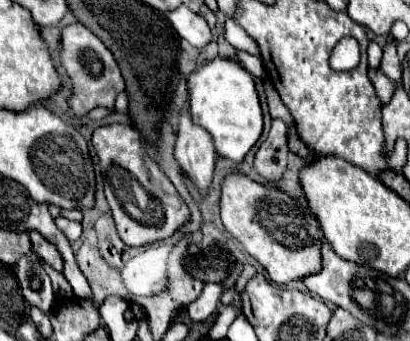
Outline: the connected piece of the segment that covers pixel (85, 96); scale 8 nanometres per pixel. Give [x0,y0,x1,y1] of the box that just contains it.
[60,22,124,116]

